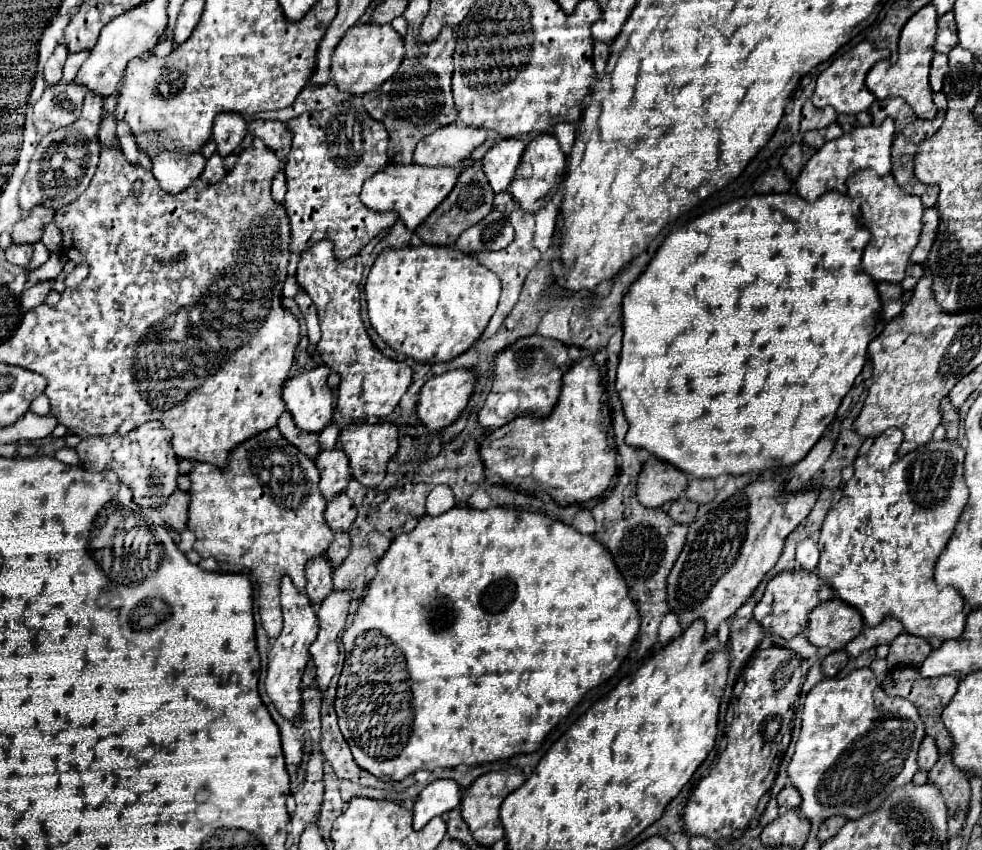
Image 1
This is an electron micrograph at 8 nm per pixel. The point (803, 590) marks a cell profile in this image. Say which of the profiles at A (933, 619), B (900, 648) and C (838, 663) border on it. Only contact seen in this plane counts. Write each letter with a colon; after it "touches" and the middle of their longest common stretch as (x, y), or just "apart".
A: touches (825, 582)
B: apart
C: apart

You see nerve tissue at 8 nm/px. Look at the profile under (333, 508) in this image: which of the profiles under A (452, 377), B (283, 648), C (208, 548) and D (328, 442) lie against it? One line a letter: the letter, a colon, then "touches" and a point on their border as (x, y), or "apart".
A: apart
B: apart
C: touches (325, 519)
D: apart

